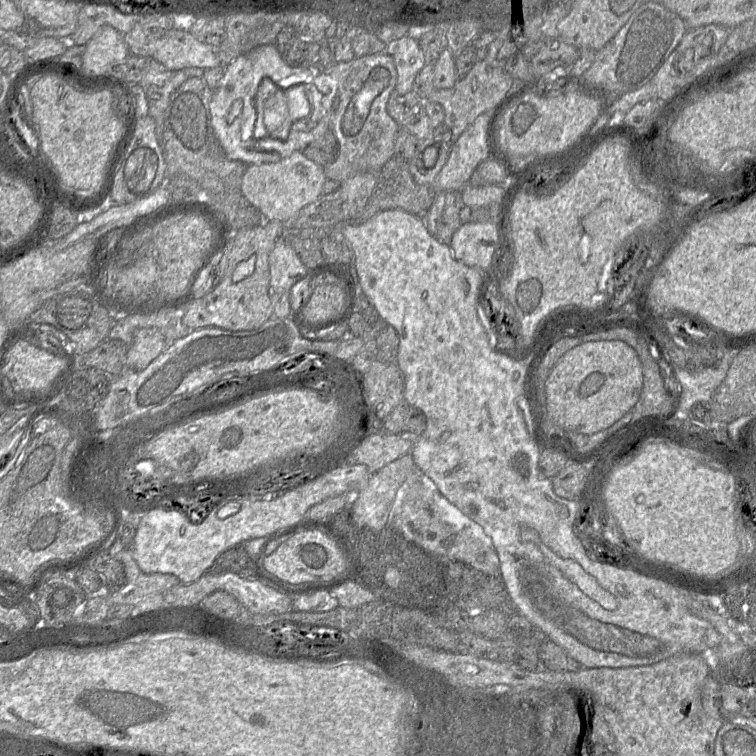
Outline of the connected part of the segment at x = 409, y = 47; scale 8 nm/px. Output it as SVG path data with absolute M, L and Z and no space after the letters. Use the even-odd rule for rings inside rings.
M404 36L393 40L387 44L385 52L392 56L395 63L397 71L395 91L399 94L411 92L417 74L426 65L417 38Z

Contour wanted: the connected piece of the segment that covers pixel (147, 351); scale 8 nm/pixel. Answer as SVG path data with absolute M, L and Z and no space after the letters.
M158 329L136 330L125 355L125 370L142 371L164 349L164 335Z

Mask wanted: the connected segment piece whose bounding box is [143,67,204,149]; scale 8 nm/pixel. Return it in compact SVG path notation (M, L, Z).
M187 67L172 71L172 76L162 86L143 87L148 102L148 115L155 121L155 134L161 149L165 110L169 104L171 94L188 79L202 77L203 74L203 68Z

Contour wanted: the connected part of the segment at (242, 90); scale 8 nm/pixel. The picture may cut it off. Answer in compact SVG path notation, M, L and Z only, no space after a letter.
M275 44L261 45L246 54L240 55L224 67L224 75L213 90L209 104L210 121L220 146L228 158L243 162L246 165L275 163L290 156L293 152L302 152L310 143L325 134L325 122L318 124L308 132L291 131L286 139L265 141L267 131L264 127L264 103L270 97L269 90L259 91L259 86L265 78L269 78L278 89L286 91L299 84L313 83L316 73L307 67L290 67L282 58Z

